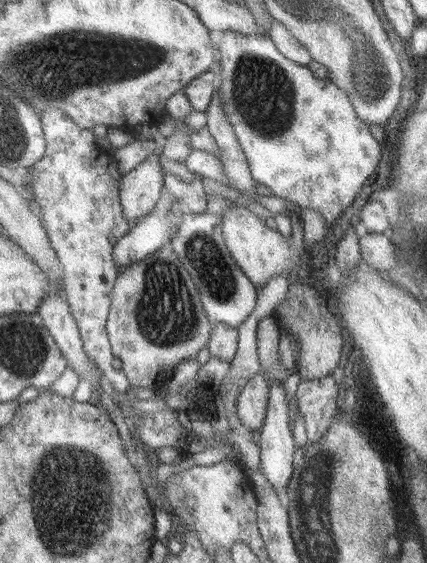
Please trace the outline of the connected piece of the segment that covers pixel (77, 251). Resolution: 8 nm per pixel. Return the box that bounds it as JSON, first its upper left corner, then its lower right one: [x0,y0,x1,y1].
[22,108,131,392]

